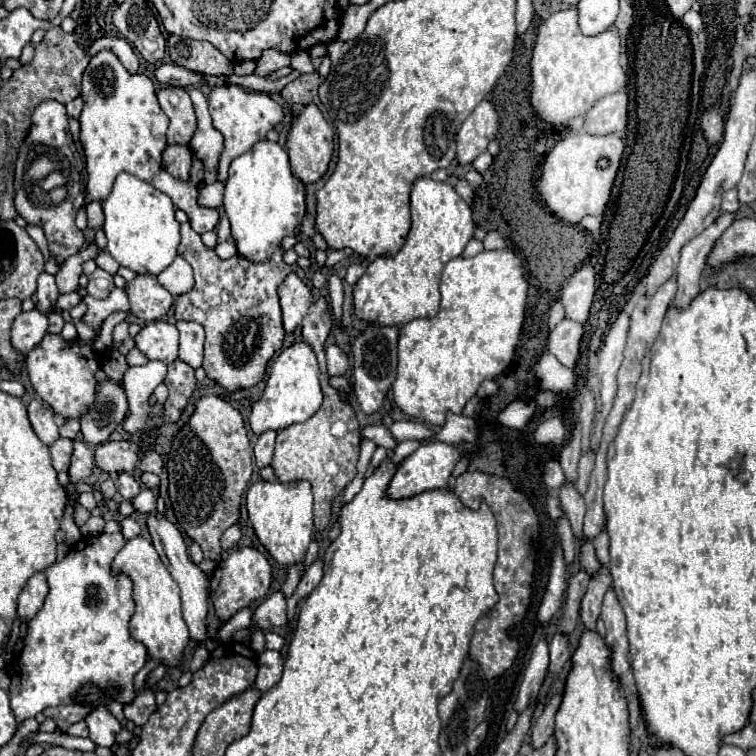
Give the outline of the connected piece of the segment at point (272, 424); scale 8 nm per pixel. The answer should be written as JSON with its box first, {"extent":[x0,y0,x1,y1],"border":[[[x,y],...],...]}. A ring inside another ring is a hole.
{"extent":[250,343,322,435],"border":[[[294,343],[292,347],[284,349],[272,363],[266,389],[262,397],[252,405],[250,411],[250,429],[256,435],[262,435],[264,431],[280,431],[294,423],[302,423],[308,417],[312,417],[322,405],[322,391],[318,383],[318,361],[314,351],[306,343]]]}

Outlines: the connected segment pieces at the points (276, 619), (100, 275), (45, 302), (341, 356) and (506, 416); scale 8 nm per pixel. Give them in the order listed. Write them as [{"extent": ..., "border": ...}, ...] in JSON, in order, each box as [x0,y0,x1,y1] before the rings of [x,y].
[{"extent":[252,591,286,631],"border":[[[278,591],[272,597],[268,597],[262,605],[258,605],[254,611],[252,623],[256,623],[258,629],[262,629],[262,631],[286,625],[286,599],[284,599],[284,595]]]},{"extent":[88,269,114,299],"border":[[[96,269],[90,277],[88,277],[88,293],[96,299],[106,299],[108,293],[114,289],[114,281],[112,281],[112,275],[103,271],[102,269]]]},{"extent":[36,273,58,313],"border":[[[42,273],[38,277],[38,289],[36,289],[36,297],[38,297],[38,303],[36,303],[36,309],[42,311],[42,313],[48,313],[52,303],[58,299],[58,289],[56,289],[56,277],[50,275],[50,273]]]},{"extent":[326,345,350,377],"border":[[[330,345],[326,349],[326,361],[328,361],[328,375],[334,377],[334,375],[344,375],[350,361],[346,357],[346,353],[338,347],[338,345]]]},{"extent":[498,401,536,429],"border":[[[514,401],[498,415],[498,421],[502,425],[510,425],[512,429],[524,429],[526,423],[532,419],[534,411],[536,411],[534,401]]]}]

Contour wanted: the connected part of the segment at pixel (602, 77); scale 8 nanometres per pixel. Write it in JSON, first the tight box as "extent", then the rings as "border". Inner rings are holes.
{"extent":[530,7,628,125],"border":[[[570,7],[550,15],[538,27],[530,61],[530,103],[540,119],[550,125],[566,125],[570,119],[584,115],[594,101],[624,89],[628,81],[620,65],[620,37],[616,29],[600,33],[600,37],[584,37],[576,21],[576,7]]]}

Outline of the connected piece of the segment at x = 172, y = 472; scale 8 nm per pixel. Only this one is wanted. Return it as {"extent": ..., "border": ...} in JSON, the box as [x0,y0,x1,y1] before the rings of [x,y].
{"extent":[166,397,253,561],"border":[[[200,397],[192,417],[172,441],[166,471],[176,519],[202,547],[204,559],[220,561],[220,537],[240,517],[240,501],[250,483],[253,466],[253,448],[240,411],[222,397]]]}

